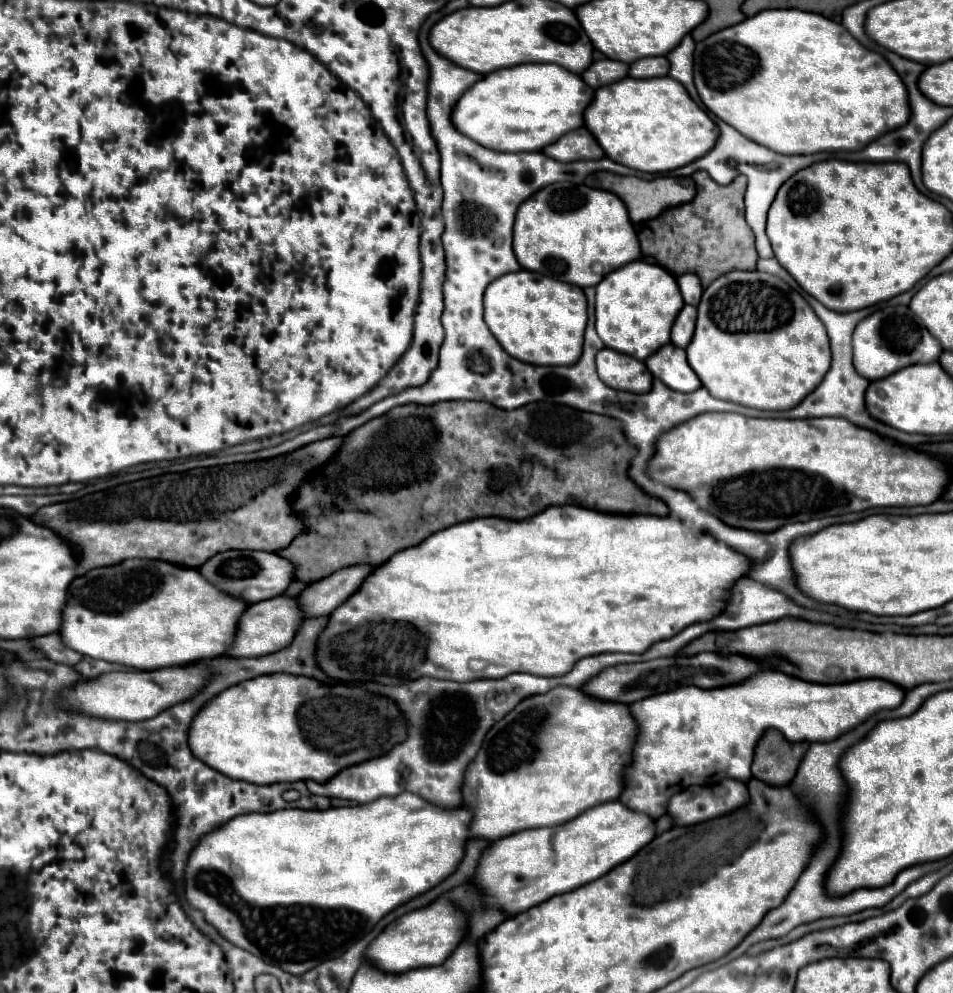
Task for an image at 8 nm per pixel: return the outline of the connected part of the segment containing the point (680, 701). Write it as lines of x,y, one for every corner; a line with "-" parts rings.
761,672
749,680
733,686
701,690
683,686
671,692
649,696
631,704
631,712
639,722
639,736
635,744
635,756
631,768
625,772
625,790
621,802
633,810
645,812
651,818
659,818
667,812
667,800
679,790
693,784
717,784
719,780
735,778
747,782
751,778
753,752
759,738
767,730
779,730
789,742
827,742
835,736
863,724
869,716
897,708
903,702
905,692
891,688
885,680
855,680
851,684
807,684
805,680
795,680
781,672

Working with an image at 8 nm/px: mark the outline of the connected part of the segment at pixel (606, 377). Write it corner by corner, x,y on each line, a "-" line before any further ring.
603,348
597,354
597,372
599,378
615,390
645,394
653,386
653,376
647,372
645,362
633,360
633,356
615,352
611,348

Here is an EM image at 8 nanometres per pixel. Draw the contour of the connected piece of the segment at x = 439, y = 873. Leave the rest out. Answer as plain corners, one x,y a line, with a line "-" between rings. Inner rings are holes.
409,792
353,808
287,808
271,814
235,816
219,832
203,836
191,852
183,878
187,900
235,946
289,974
303,974
323,960
335,958
337,950
343,954
353,944
353,930
359,940
385,914
453,874
471,838
469,822
469,808
441,808

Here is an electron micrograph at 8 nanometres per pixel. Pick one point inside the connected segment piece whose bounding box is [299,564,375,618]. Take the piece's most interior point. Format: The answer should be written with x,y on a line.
322,597

